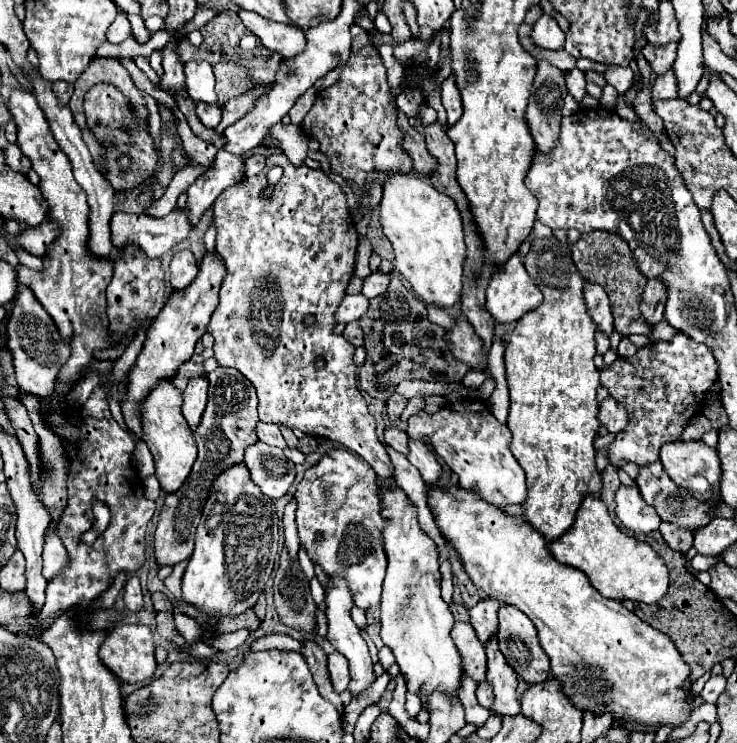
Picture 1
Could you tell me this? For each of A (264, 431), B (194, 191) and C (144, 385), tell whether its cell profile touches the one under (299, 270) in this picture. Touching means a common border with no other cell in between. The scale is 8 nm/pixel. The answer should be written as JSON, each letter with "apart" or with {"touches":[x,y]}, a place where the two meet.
{"A":{"touches":[269,421]},"B":{"touches":[223,191]},"C":{"touches":[219,288]}}

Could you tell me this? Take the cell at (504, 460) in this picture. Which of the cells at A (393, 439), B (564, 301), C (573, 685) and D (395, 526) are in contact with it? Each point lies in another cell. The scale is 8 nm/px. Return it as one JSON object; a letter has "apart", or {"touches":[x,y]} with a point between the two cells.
{"A":{"touches":[406,432]},"B":{"touches":[517,462]},"C":{"touches":[479,496]},"D":"apart"}

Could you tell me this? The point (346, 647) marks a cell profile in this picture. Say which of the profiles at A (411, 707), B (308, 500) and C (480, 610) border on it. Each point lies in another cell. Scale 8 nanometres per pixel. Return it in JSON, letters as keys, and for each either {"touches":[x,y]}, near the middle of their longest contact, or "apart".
{"A":"apart","B":{"touches":[347,586]},"C":"apart"}

